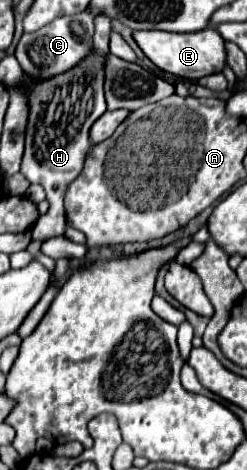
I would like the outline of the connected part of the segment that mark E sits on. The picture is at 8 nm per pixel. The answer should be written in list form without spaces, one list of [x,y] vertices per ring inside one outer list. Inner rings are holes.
[[[204,29],[202,33],[168,33],[168,31],[134,31],[132,33],[138,47],[144,51],[144,55],[162,71],[172,73],[182,79],[200,79],[212,73],[222,71],[226,65],[226,49],[224,39],[216,29]]]

